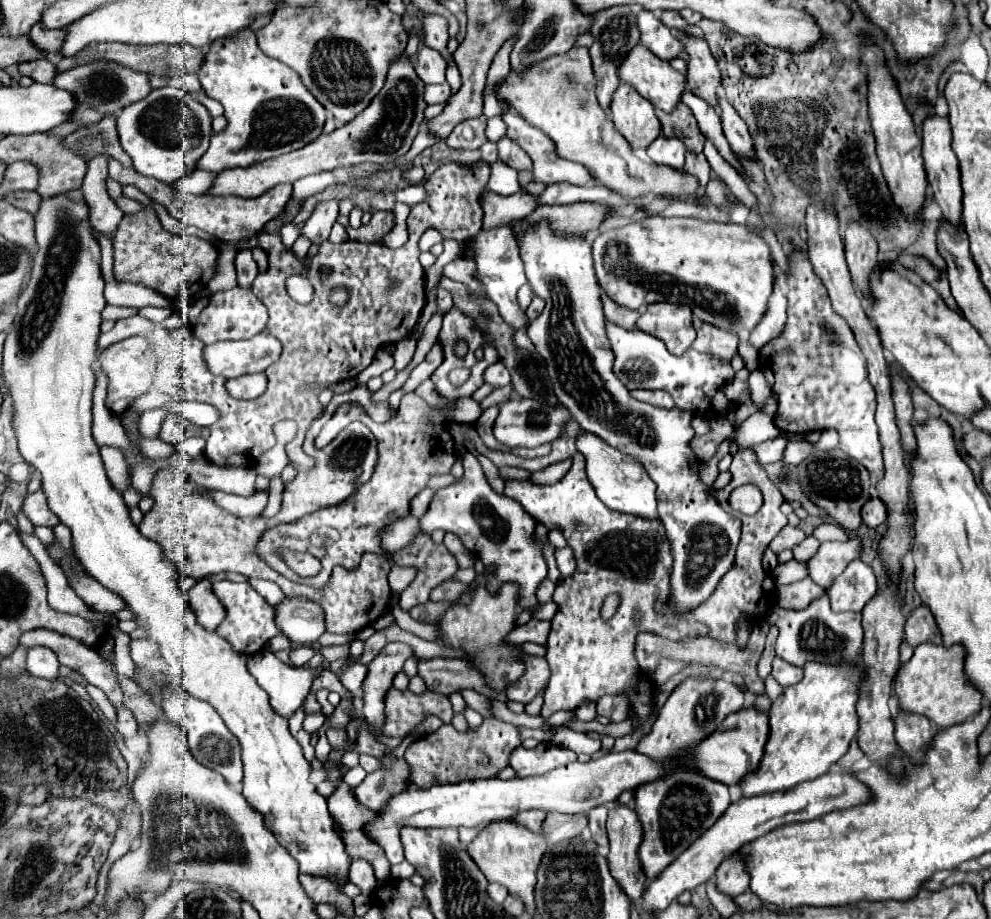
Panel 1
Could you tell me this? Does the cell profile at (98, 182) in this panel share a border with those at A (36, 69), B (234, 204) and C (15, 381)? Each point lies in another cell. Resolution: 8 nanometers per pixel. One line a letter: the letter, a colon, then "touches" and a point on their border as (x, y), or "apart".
A: apart
B: touches (107, 167)
C: touches (88, 215)

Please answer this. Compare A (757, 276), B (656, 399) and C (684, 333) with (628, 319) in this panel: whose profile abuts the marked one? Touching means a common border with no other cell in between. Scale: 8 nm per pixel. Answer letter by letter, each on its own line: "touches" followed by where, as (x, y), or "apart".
A: touches (629, 307)
B: apart
C: touches (637, 319)

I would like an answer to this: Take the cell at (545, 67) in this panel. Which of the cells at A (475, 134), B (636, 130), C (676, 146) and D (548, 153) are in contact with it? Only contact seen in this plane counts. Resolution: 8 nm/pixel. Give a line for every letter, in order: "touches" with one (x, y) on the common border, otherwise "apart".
A: apart
B: touches (620, 134)
C: touches (666, 165)
D: touches (555, 144)

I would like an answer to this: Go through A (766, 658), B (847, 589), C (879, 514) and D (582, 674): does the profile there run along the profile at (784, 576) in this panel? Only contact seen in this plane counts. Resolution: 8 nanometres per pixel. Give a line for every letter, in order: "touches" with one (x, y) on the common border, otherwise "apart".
A: apart
B: apart
C: apart
D: touches (773, 579)

